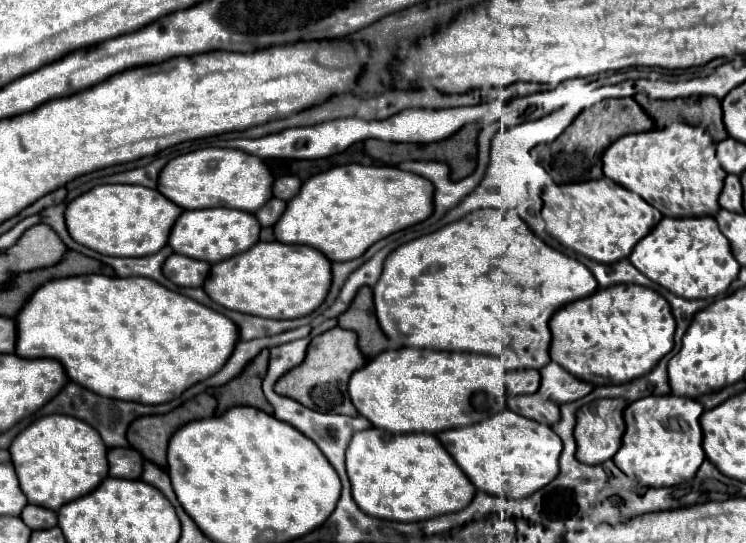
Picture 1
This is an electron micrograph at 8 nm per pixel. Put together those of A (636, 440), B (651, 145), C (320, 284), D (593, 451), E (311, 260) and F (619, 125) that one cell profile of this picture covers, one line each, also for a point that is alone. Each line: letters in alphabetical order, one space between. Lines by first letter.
A
B
C E
D
F

